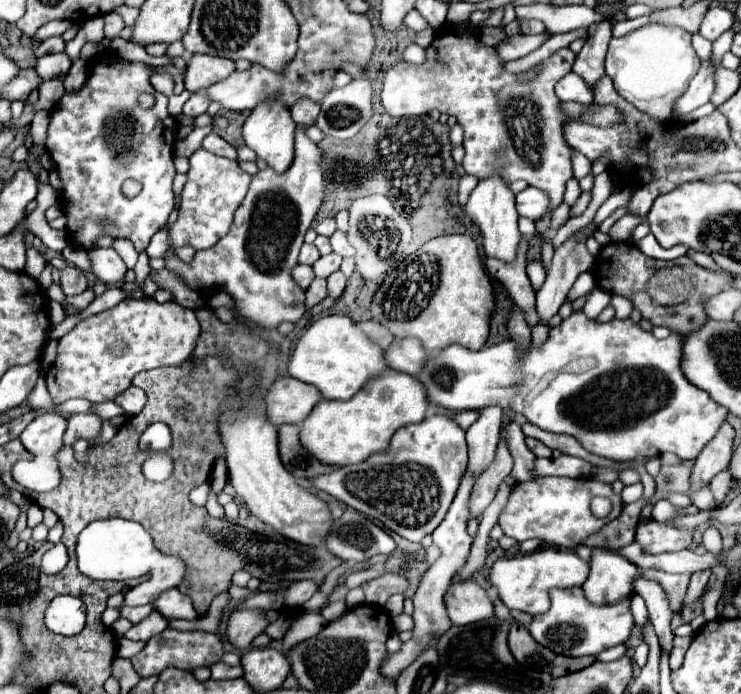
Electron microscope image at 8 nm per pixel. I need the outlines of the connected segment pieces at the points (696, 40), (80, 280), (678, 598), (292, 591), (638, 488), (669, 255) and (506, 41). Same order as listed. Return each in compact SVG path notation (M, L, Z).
M693 34L693 48L701 60L709 60L709 56L711 56L711 42L709 40L705 40L699 34Z
M69 266L69 268L61 270L61 288L67 296L81 294L81 292L87 290L87 278L79 268Z
M647 570L645 572L645 578L659 580L663 584L665 592L669 594L673 612L679 612L681 602L683 602L685 592L687 592L687 584L689 584L691 574L665 574L665 572L659 572L659 570Z
M301 580L289 588L285 588L285 600L287 600L287 606L301 606L303 602L307 602L319 588L319 582L313 582L313 580Z
M635 484L635 486L625 486L623 492L621 492L621 498L625 504L631 504L635 500L639 500L643 496L643 486L641 484Z
M647 234L645 238L641 238L637 244L635 244L645 256L651 256L651 258L661 258L661 260L675 260L679 256L683 256L687 252L685 246L673 246L673 248L663 248L659 246L659 242L653 238L653 234Z
M515 34L515 36L509 36L509 38L503 38L495 50L497 50L497 56L505 62L509 60L517 60L525 54L529 54L531 50L537 50L539 46L543 44L543 36L525 36L525 34Z

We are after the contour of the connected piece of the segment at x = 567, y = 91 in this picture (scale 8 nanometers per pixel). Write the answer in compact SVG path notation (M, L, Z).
M569 72L567 76L563 76L555 84L555 94L563 102L569 102L569 100L581 102L581 104L591 104L593 102L593 94L591 94L589 86L575 72Z

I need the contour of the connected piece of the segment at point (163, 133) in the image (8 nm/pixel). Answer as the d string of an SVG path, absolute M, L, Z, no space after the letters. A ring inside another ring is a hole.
M99 60L93 64L83 88L65 94L51 112L47 152L63 180L61 198L67 202L67 230L85 250L93 250L99 236L111 236L127 238L137 246L137 252L143 252L175 206L171 184L175 178L173 144L177 124L167 112L169 98L157 92L149 82L155 72L169 72L173 76L173 94L183 90L183 76L175 66L157 70L141 62L123 66L113 60ZM141 92L155 96L157 102L151 110L143 110L137 104ZM127 178L143 184L141 194L131 200L121 192L121 184ZM105 218L111 220L111 224L103 224Z

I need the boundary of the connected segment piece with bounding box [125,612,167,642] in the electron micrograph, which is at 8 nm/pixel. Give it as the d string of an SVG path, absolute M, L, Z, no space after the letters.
M153 612L153 614L147 616L143 622L135 624L135 626L125 634L125 638L127 638L127 640L141 640L141 642L145 642L145 640L149 640L149 638L161 634L165 628L167 628L167 620L165 620L159 612Z

